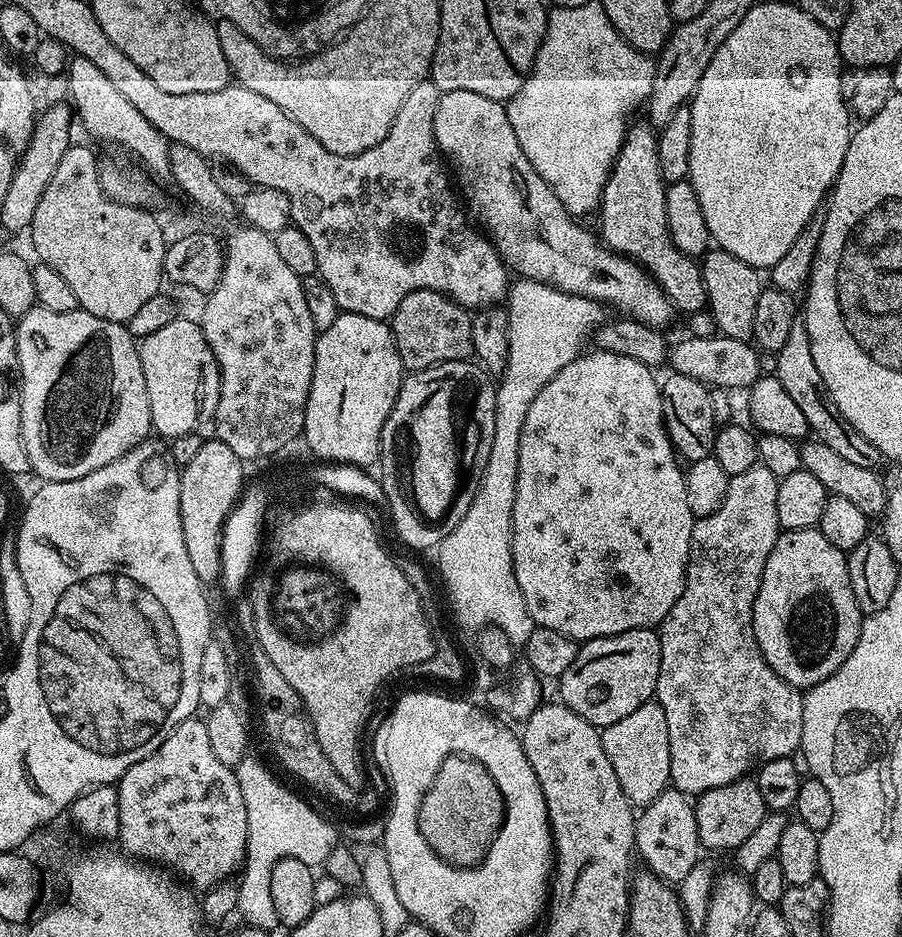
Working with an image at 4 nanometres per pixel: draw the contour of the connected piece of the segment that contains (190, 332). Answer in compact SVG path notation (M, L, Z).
M177 318L170 326L143 337L138 347L155 435L174 441L184 434L200 432L203 424L211 425L220 397L220 367L199 323Z

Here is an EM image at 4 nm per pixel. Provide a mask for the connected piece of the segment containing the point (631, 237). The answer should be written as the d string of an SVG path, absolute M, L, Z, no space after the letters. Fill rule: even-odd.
M651 123L631 125L620 153L616 155L604 192L600 195L598 235L612 251L649 269L677 313L703 312L708 307L708 291L701 265L693 257L682 254L682 250L670 242L656 244L656 236L664 238L668 234L664 197L666 185L658 166L657 139Z

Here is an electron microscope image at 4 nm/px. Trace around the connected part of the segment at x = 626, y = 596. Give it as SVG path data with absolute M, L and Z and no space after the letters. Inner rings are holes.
M588 350L558 370L558 374L554 374L554 378L550 378L550 382L538 390L526 410L522 442L518 446L518 482L512 515L512 561L526 610L537 628L558 630L558 634L566 634L577 642L622 634L635 628L655 629L664 621L666 614L674 610L674 602L682 598L684 579L688 577L694 517L687 501L685 469L682 466L680 468L678 453L664 431L664 398L661 381L658 376L656 380L656 375L653 369L634 358Z

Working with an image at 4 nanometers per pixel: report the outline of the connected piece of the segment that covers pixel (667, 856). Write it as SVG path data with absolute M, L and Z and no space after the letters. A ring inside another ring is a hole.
M669 786L662 794L658 794L658 798L654 798L654 802L650 802L642 809L636 818L635 851L639 857L641 854L644 858L643 867L647 871L654 873L658 878L667 880L673 886L679 885L680 881L686 878L686 874L690 874L690 870L694 870L694 866L701 863L702 845L696 821L696 805L685 792Z

